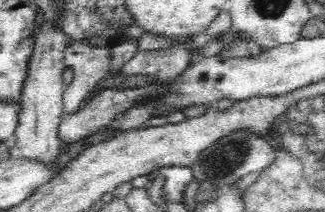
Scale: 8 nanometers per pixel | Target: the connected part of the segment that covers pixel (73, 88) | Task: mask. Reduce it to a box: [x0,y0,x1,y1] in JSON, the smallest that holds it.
[63,40,111,112]

